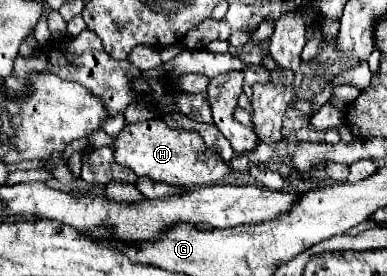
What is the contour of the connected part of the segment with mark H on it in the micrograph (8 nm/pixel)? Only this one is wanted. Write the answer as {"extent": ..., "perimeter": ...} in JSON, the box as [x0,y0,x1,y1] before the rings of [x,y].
{"extent":[112,118,230,188],"perimeter":[[[152,118],[138,124],[128,124],[112,142],[114,160],[120,166],[130,168],[136,176],[148,176],[156,182],[176,184],[184,188],[208,186],[218,180],[224,180],[230,174],[226,162],[212,156],[212,152],[204,146],[204,140],[196,132],[188,130],[172,130],[166,126],[162,118]]]}

